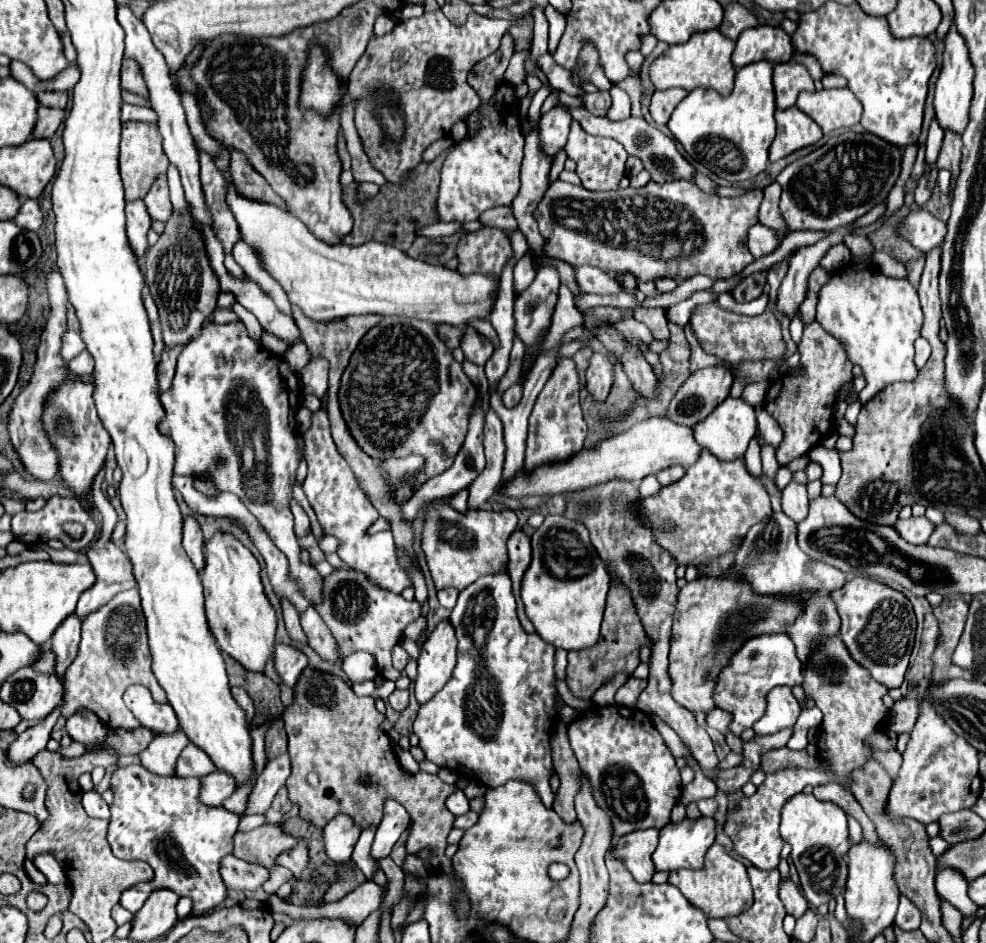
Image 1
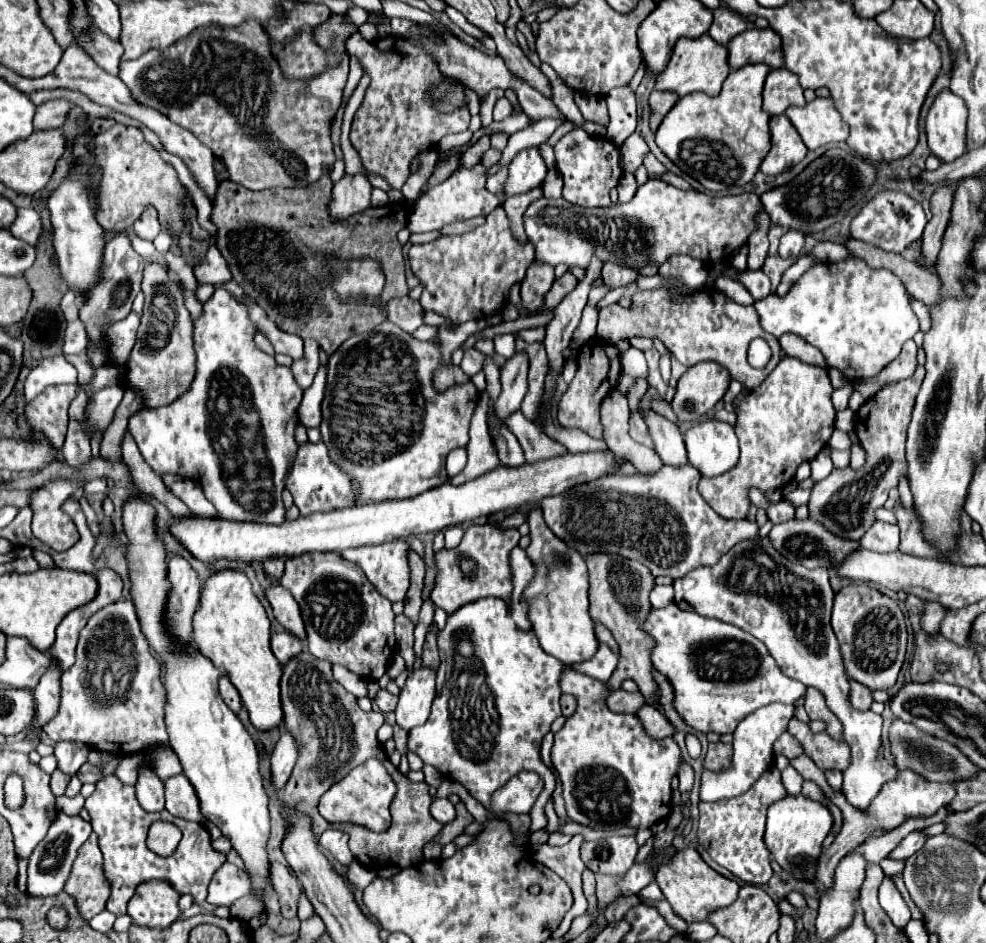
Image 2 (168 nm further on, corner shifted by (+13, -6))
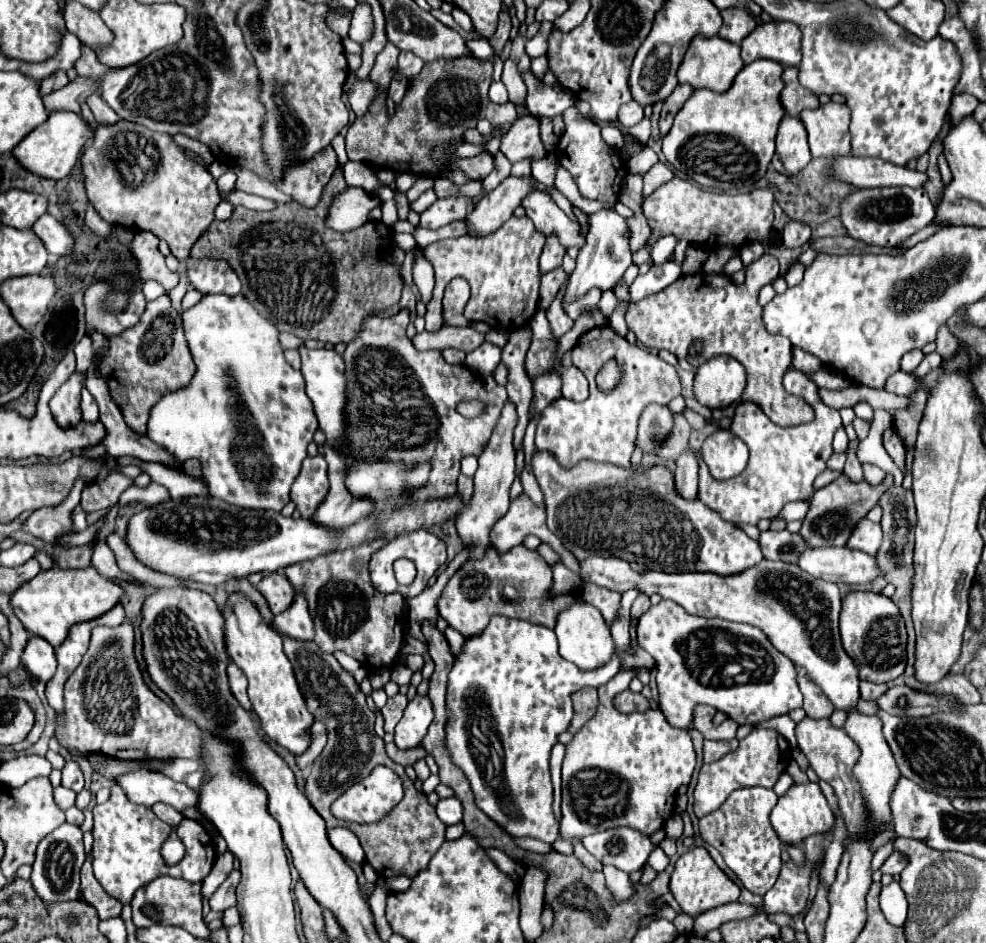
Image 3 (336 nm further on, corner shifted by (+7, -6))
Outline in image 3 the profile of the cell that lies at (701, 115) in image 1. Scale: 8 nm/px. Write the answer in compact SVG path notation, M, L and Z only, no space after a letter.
M755 60L753 64L743 66L743 70L735 76L733 86L725 94L715 94L705 88L695 90L693 96L677 112L669 134L663 138L663 154L667 162L707 188L719 188L725 192L751 188L767 172L767 166L775 154L777 126L785 116L785 110L779 102L779 92L783 88L781 72L783 66L773 60Z

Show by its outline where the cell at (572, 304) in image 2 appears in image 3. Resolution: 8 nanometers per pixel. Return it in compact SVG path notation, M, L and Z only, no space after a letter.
M601 210L589 218L587 244L585 244L585 248L579 250L577 268L569 278L569 284L567 284L567 290L563 296L563 304L573 304L573 302L581 300L591 288L611 290L619 282L619 278L625 274L625 270L633 264L629 242L625 240L627 232L629 232L629 228L625 224L625 218L621 218L617 212Z

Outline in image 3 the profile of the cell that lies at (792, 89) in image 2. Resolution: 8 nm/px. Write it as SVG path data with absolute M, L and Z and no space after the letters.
M789 66L783 70L783 90L781 90L781 104L789 116L799 116L801 110L805 108L817 108L819 100L813 92L803 88L797 80L797 68Z

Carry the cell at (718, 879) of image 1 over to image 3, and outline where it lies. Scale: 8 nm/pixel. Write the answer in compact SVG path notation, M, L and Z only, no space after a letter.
M691 848L689 852L685 852L677 858L669 888L671 888L673 898L681 906L681 910L693 918L711 908L717 908L717 906L723 906L729 902L737 902L739 892L741 892L739 886L731 878L727 878L727 874L723 870L719 870L719 866L713 862L713 858L709 856L709 852L705 848Z

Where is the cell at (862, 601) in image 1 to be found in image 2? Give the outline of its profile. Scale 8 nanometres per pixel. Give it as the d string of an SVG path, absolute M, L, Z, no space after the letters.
M849 584L835 594L831 624L841 644L847 676L861 682L869 690L891 690L897 682L907 652L905 616L899 604L875 588L865 584Z

